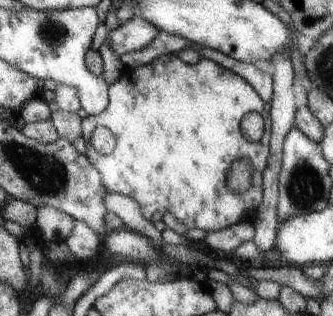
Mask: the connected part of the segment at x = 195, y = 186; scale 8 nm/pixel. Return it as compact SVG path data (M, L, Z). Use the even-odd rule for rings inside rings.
M177 53L164 54L135 68L122 66L118 79L107 86L107 94L104 109L96 115L87 115L80 123L81 137L86 143L85 156L99 173L107 193L120 193L134 199L144 219L149 220L154 211L170 212L187 228L216 231L244 219L253 219L262 199L262 173L269 155L271 117L267 105L242 77L204 57L194 65L186 65ZM248 112L262 115L264 133L258 141L248 141L240 131L238 119ZM96 127L106 127L114 135L116 143L112 153L98 155L90 145L90 135ZM236 159L252 163L250 187L244 193L232 193L226 187L226 173Z

